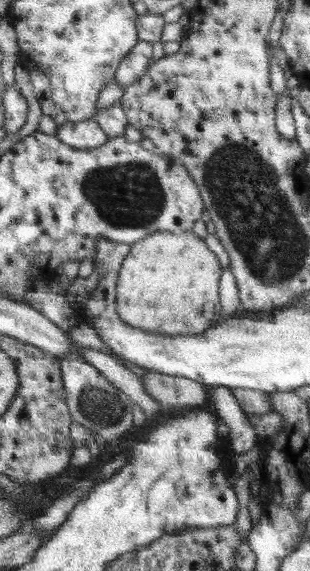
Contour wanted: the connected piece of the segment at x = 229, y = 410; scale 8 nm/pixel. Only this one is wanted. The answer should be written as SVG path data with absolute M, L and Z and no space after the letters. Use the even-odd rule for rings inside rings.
M209 386L210 405L216 408L220 420L224 420L230 428L229 439L236 458L250 451L258 444L259 437L254 427L249 423L247 415L240 409L238 401L232 397L230 388L224 386Z

